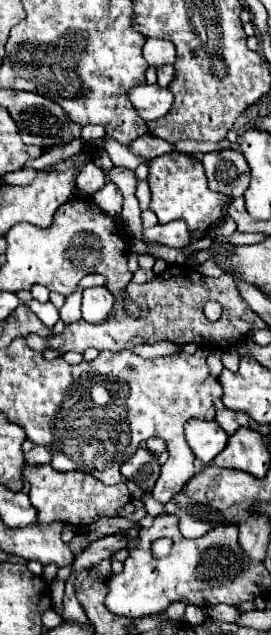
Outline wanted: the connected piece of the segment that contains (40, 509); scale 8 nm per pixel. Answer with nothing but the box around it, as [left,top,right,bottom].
[23,466,131,526]

